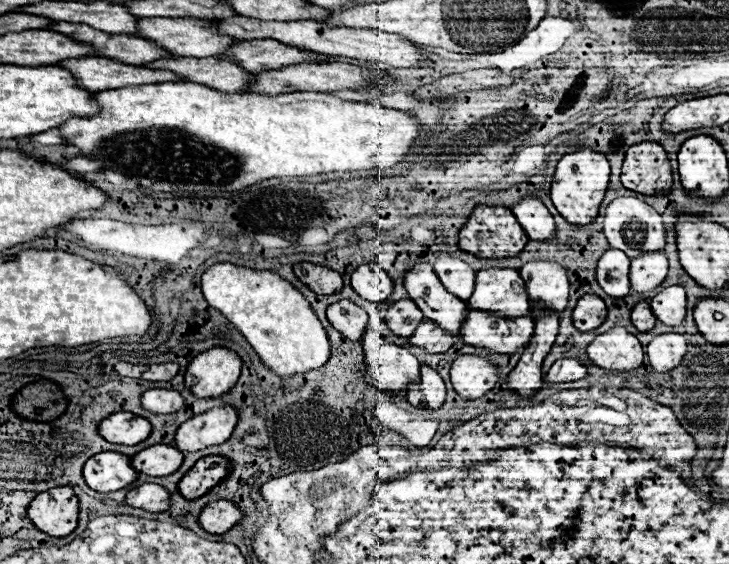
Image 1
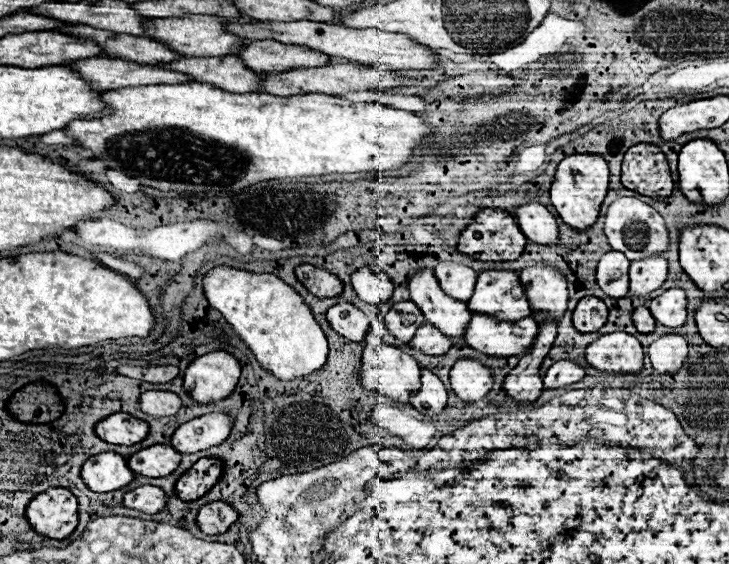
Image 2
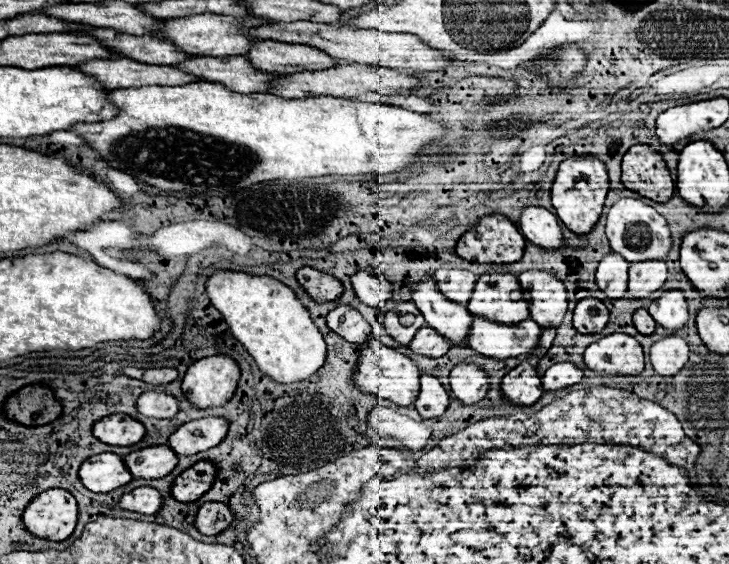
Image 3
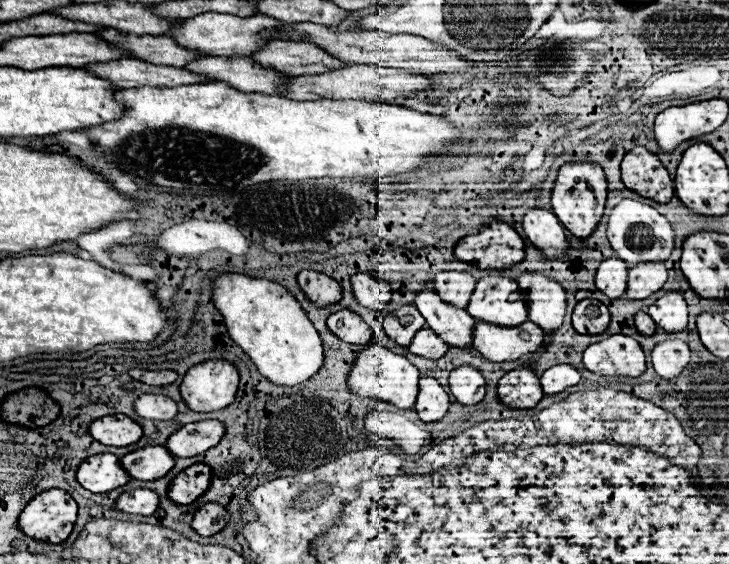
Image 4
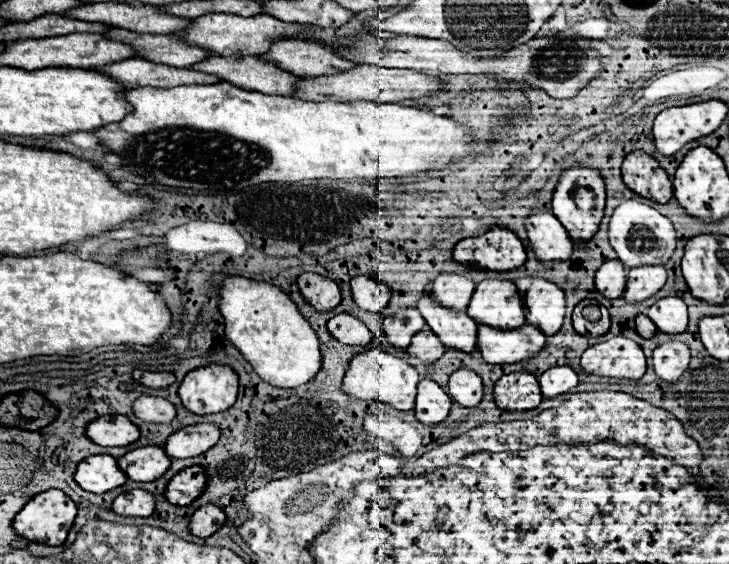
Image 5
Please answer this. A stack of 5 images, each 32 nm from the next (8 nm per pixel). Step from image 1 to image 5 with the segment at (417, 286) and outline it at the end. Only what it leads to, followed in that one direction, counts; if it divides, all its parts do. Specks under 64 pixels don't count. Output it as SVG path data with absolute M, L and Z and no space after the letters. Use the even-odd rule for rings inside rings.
M428 290L418 298L416 308L426 318L432 332L440 336L444 346L460 348L462 352L476 352L476 322L466 312L444 308Z

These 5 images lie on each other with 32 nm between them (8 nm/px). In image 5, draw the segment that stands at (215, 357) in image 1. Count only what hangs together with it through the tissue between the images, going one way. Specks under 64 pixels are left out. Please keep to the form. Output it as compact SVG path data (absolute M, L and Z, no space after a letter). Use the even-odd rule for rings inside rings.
M208 364L190 370L180 384L180 400L194 414L228 410L236 402L238 376L230 366Z

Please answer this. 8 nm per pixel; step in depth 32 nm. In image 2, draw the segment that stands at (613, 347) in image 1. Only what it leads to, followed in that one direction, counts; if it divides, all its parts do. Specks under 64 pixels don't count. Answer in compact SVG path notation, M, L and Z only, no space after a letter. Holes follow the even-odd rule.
M610 332L586 348L586 360L592 368L608 372L638 372L644 352L640 342L628 332Z

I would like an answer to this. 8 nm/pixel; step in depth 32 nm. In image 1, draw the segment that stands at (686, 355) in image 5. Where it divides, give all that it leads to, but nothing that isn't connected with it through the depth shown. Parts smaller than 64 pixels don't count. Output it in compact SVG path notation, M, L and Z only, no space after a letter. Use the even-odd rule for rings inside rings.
M666 332L656 336L648 344L648 358L650 366L656 372L668 372L680 364L686 354L686 336L676 332Z

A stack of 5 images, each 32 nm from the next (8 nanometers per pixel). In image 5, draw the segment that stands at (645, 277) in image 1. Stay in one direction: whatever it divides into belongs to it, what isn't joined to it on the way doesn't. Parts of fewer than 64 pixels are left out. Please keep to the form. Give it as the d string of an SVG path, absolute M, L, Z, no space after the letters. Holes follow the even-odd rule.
M644 264L630 268L624 300L626 302L642 302L662 290L666 284L666 268L662 264Z

